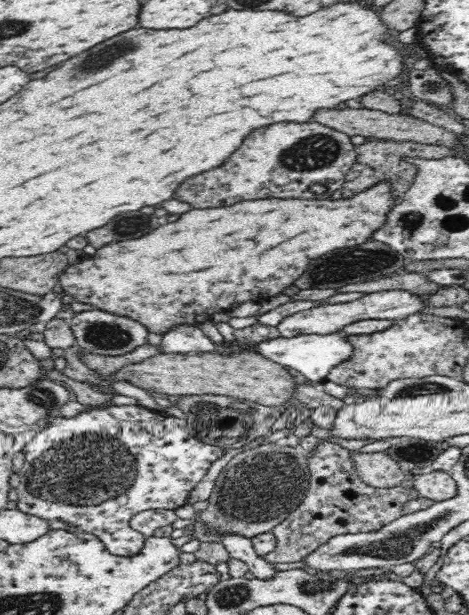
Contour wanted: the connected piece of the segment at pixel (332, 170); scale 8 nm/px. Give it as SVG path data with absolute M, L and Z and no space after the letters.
M315 122L305 124L269 124L269 128L259 128L245 138L245 144L221 164L221 168L213 168L209 172L201 172L195 178L185 180L175 192L175 200L187 202L193 208L221 208L231 206L241 200L259 200L259 198L305 198L313 200L315 196L309 191L309 184L321 182L327 186L327 194L331 196L345 182L345 174L349 172L356 160L355 145L350 137L343 132L337 132L325 125Z

